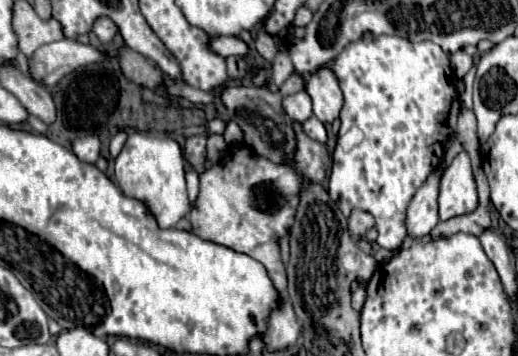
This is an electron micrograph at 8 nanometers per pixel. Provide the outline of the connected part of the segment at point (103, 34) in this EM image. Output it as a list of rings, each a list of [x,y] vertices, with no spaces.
[[[99,17],[99,19],[95,19],[91,31],[93,31],[103,43],[109,43],[109,41],[113,41],[113,37],[115,37],[115,33],[117,33],[117,25],[115,25],[111,19],[107,19],[107,17]]]

